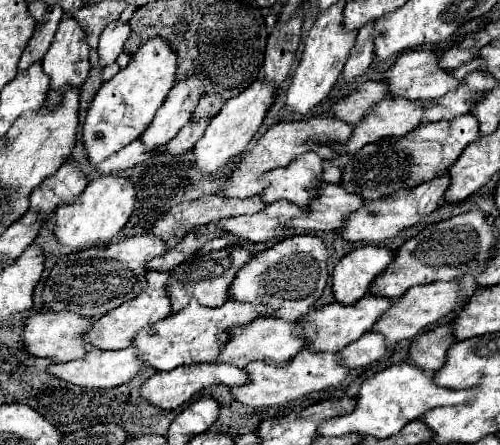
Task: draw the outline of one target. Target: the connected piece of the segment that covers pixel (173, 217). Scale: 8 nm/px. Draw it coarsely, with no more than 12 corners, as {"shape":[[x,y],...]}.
{"shape":[[204,196],[178,204],[152,234],[172,248],[190,230],[222,218],[256,214],[252,198]]}

